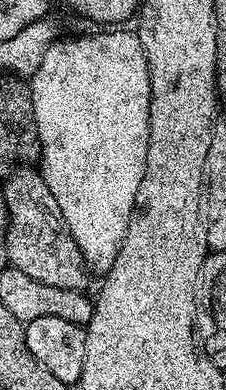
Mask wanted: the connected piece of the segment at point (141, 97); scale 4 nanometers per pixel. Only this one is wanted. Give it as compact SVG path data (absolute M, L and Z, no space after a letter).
M118 27L113 31L98 31L91 37L70 37L67 41L55 40L53 45L44 51L44 59L40 59L40 67L28 81L30 98L32 99L32 111L38 128L38 138L42 144L42 155L40 158L40 172L48 183L48 191L60 203L60 211L64 215L64 223L76 239L76 247L80 247L82 257L86 260L87 266L94 269L98 275L104 275L112 267L116 255L122 246L122 240L126 234L126 228L130 222L130 216L134 210L136 191L140 187L140 179L144 175L146 166L146 144L150 134L150 76L148 75L148 63L144 55L144 47L140 43L137 32L125 33L125 28Z

